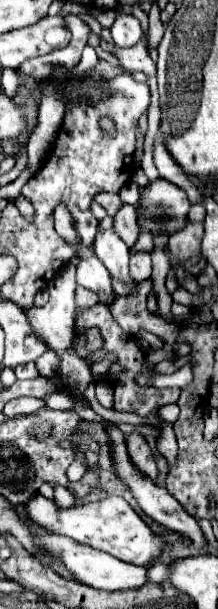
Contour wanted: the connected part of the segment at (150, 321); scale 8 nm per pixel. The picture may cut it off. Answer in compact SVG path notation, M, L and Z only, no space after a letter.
M146 279L144 283L140 283L140 293L126 295L126 297L116 297L116 301L110 305L110 313L112 313L114 321L126 333L136 335L140 329L146 329L146 331L154 333L156 337L160 337L162 341L172 345L178 339L180 327L166 323L162 317L152 315L146 309L146 297L148 297L150 287L152 287L152 281Z

